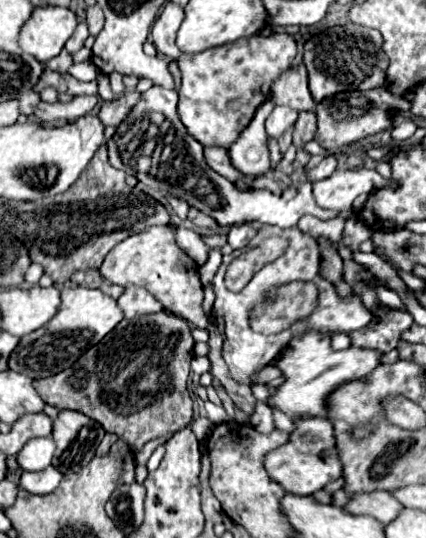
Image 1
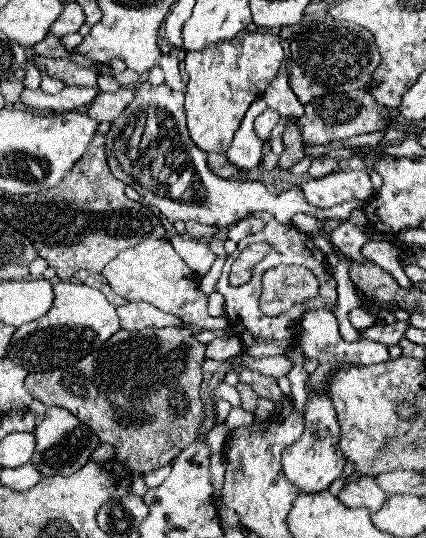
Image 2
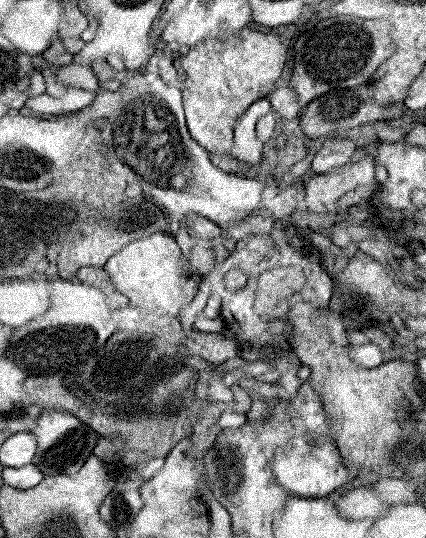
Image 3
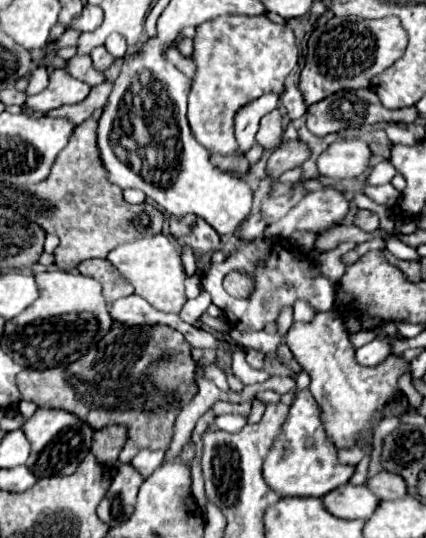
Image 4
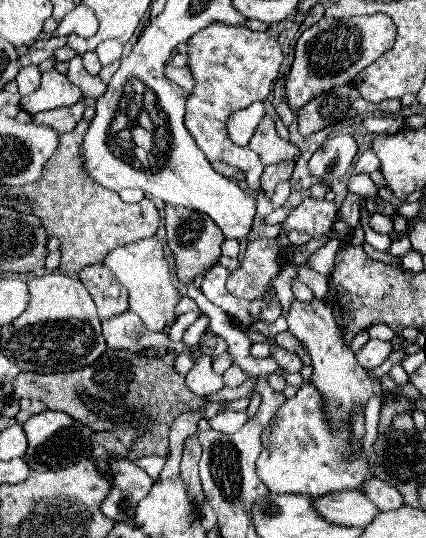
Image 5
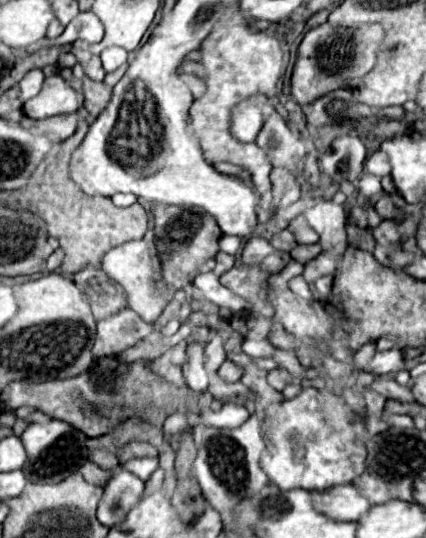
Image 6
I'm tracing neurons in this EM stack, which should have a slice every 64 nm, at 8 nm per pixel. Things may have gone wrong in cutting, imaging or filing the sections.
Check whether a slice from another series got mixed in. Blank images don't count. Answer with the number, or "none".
none

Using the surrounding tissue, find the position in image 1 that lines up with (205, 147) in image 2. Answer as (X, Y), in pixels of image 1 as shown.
(206, 144)

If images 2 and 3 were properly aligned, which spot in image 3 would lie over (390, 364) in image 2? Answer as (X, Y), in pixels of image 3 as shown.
(383, 369)

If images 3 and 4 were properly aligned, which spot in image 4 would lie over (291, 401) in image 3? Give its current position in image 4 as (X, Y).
(291, 406)

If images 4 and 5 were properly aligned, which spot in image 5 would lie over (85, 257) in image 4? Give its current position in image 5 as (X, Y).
(84, 262)

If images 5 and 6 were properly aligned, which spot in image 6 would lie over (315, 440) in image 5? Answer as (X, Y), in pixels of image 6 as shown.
(319, 438)

